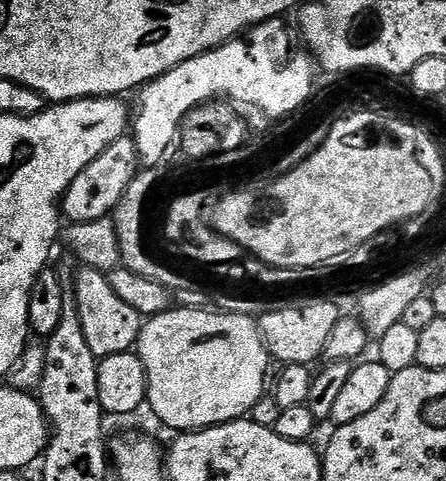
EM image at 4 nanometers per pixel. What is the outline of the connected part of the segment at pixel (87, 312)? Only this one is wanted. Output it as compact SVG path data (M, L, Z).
M80 267L74 273L73 287L81 329L84 330L85 339L96 357L129 352L138 345L139 331L143 329L144 321L137 314L137 310L132 310L129 302L121 302L121 298L117 298L113 286L107 281L107 273L89 267Z

